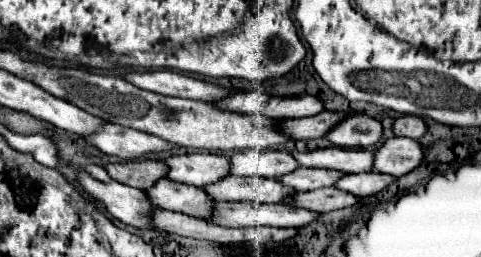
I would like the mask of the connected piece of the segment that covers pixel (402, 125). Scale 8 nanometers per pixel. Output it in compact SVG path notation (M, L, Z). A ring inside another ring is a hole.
M399 116L393 122L395 136L407 136L407 138L421 138L425 134L425 124L419 116Z

